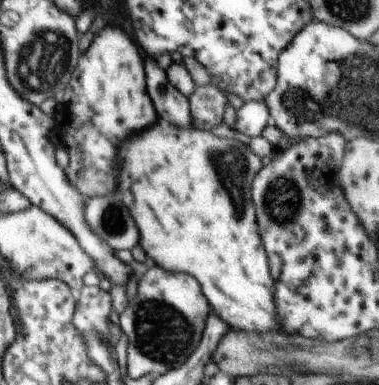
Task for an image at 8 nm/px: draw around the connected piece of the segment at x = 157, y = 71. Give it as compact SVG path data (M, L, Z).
M150 53L144 55L144 74L148 96L155 104L156 112L160 112L160 118L170 124L178 124L180 128L197 128L187 98L168 82L165 70L160 69Z

